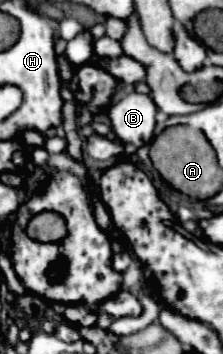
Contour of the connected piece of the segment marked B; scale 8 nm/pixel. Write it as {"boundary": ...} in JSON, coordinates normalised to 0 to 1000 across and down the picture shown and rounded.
{"boundary":[[[583,260],[484,299],[484,333],[502,367],[556,407],[601,407],[628,418],[691,384],[700,294],[655,266]]]}

